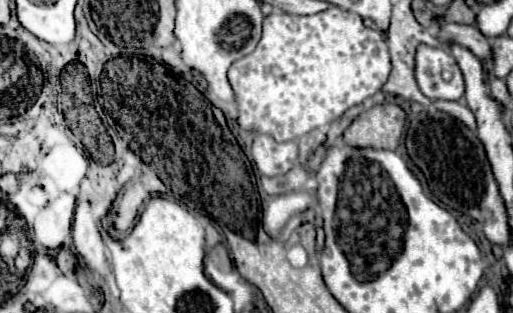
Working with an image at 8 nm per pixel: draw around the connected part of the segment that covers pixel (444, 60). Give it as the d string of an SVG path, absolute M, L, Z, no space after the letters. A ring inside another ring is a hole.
M420 44L416 50L414 72L418 88L430 100L460 100L464 96L464 80L460 68L454 62L454 56L444 48L430 48L426 44ZM442 70L452 70L454 78L450 82L444 82L440 78Z

